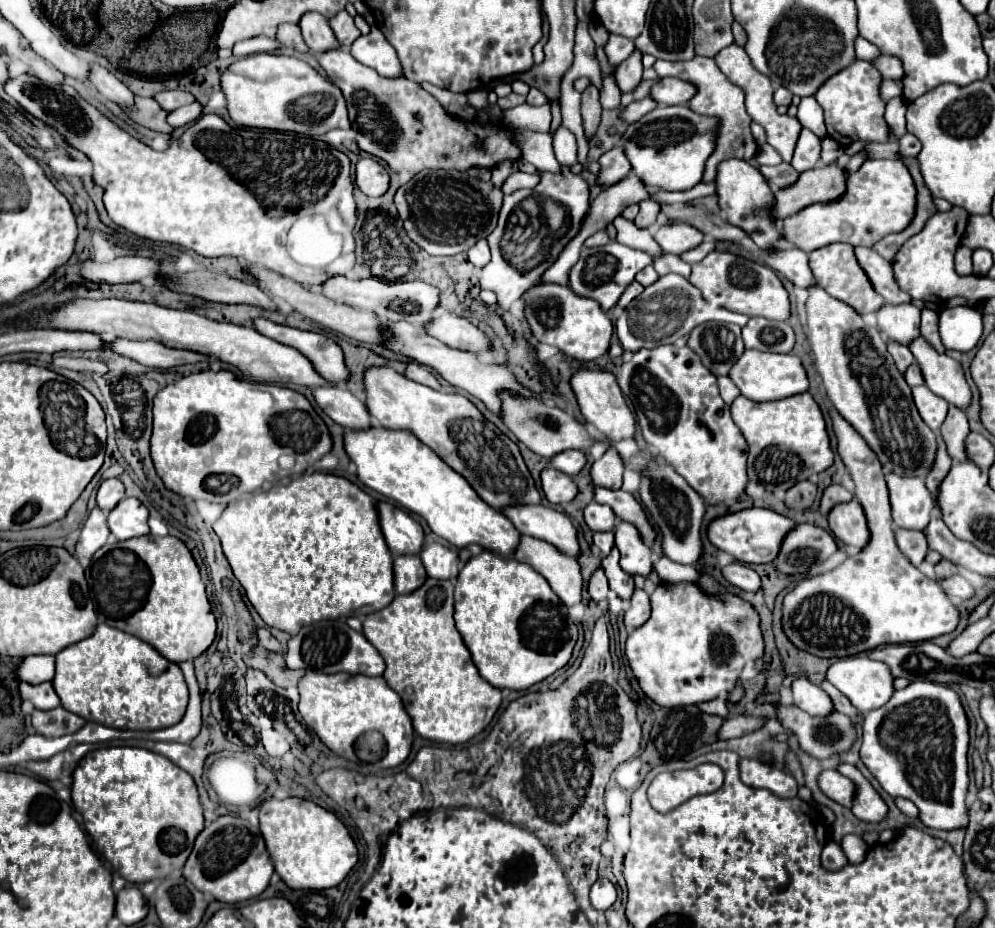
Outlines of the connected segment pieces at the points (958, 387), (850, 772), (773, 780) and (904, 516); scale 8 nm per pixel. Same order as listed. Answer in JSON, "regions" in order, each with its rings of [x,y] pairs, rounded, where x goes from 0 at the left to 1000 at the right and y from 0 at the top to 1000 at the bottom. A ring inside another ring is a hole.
{"regions":[[[[927,362],[919,364],[913,375],[927,399],[931,416],[941,427],[963,440],[971,440],[975,435],[975,418],[971,414],[965,390],[951,381],[943,381]]],[[[844,823],[842,832],[850,838],[854,838],[860,847],[860,856],[856,862],[856,877],[868,886],[882,886],[890,879],[892,871],[884,856],[874,847],[874,843],[856,825],[856,823]]],[[[756,817],[744,819],[744,838],[750,847],[772,849],[786,860],[798,860],[802,853],[802,845],[794,834]]],[[[890,511],[894,543],[898,541],[898,567],[913,571],[929,571],[935,563],[939,539],[927,515],[907,515]]]]}

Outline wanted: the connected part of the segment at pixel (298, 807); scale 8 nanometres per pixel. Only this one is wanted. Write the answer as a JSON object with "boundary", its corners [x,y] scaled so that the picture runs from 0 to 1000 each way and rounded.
{"boundary":[[[267,862],[261,869],[261,897],[279,944],[293,959],[328,959],[340,955],[360,929],[360,916],[348,890],[312,862]]]}

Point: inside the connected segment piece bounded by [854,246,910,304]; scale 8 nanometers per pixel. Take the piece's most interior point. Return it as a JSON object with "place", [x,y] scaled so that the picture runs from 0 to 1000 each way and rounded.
{"place":[884,293]}

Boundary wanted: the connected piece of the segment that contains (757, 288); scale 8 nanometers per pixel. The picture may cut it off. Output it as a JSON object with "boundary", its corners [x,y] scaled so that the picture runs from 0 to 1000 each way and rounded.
{"boundary":[[[716,269],[706,282],[695,284],[693,304],[704,310],[706,321],[730,334],[744,336],[750,341],[766,341],[772,345],[792,345],[794,343],[792,315],[786,308],[784,300],[778,295],[778,291],[758,280],[740,276],[736,272]]]}

